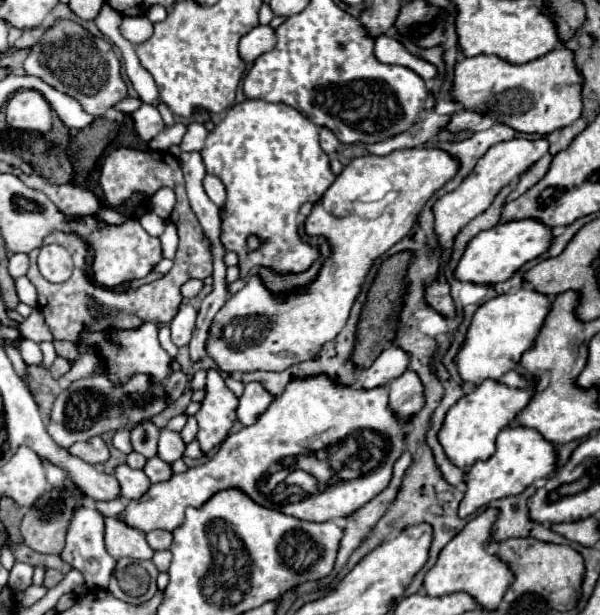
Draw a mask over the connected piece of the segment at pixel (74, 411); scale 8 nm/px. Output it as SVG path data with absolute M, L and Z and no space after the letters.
M104 371L100 375L72 381L70 387L56 397L48 423L48 433L60 447L68 449L78 441L88 441L94 435L120 431L142 421L150 421L152 417L166 411L170 405L172 403L168 401L166 385L162 381L154 381L152 375L132 375L126 383L116 385L108 377L108 371Z

